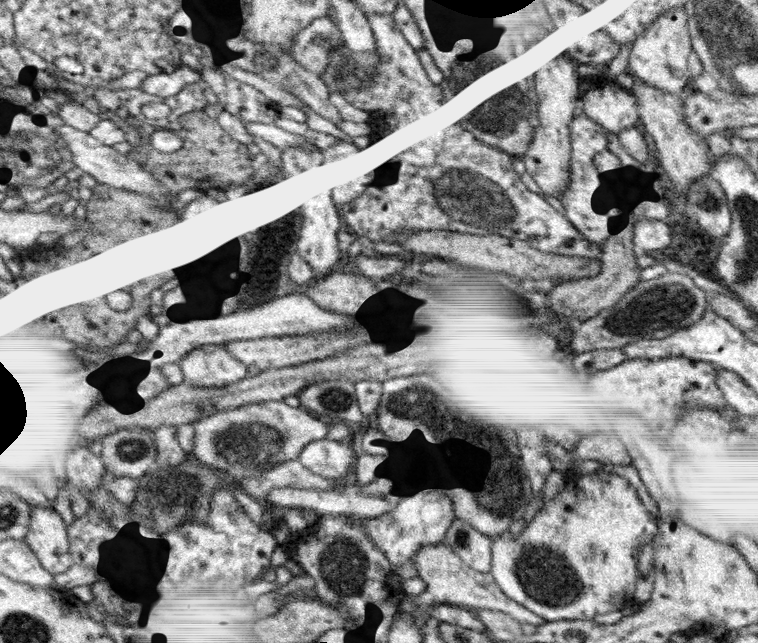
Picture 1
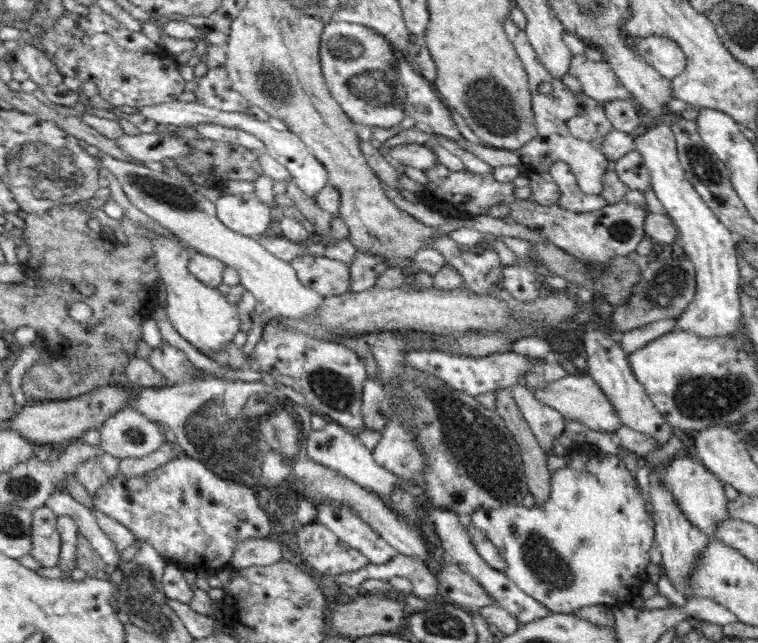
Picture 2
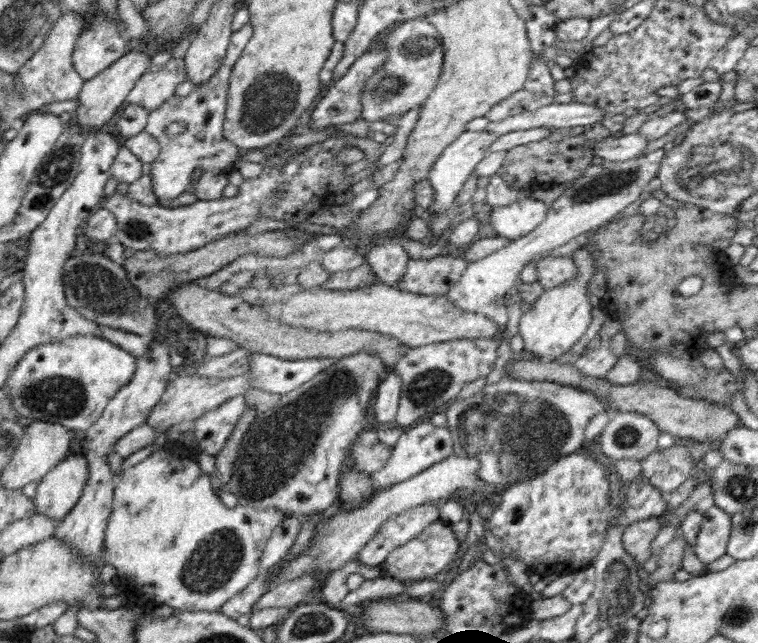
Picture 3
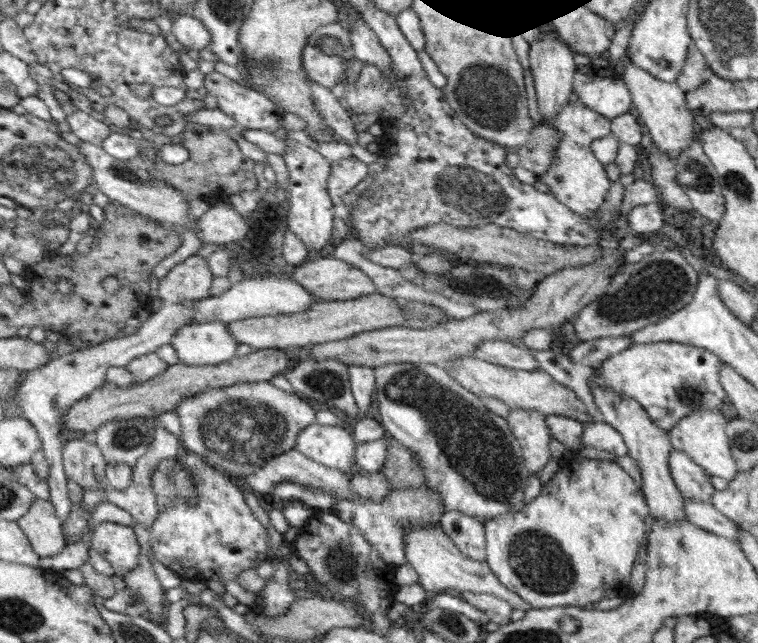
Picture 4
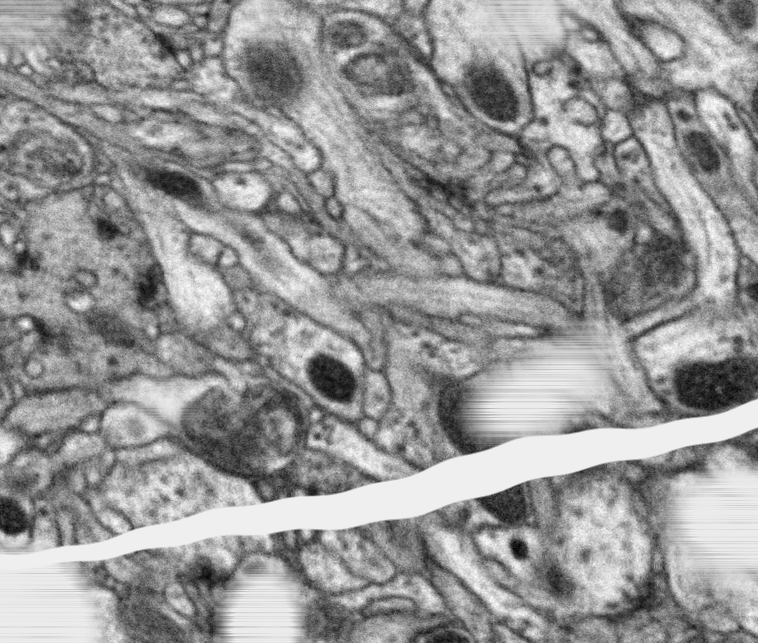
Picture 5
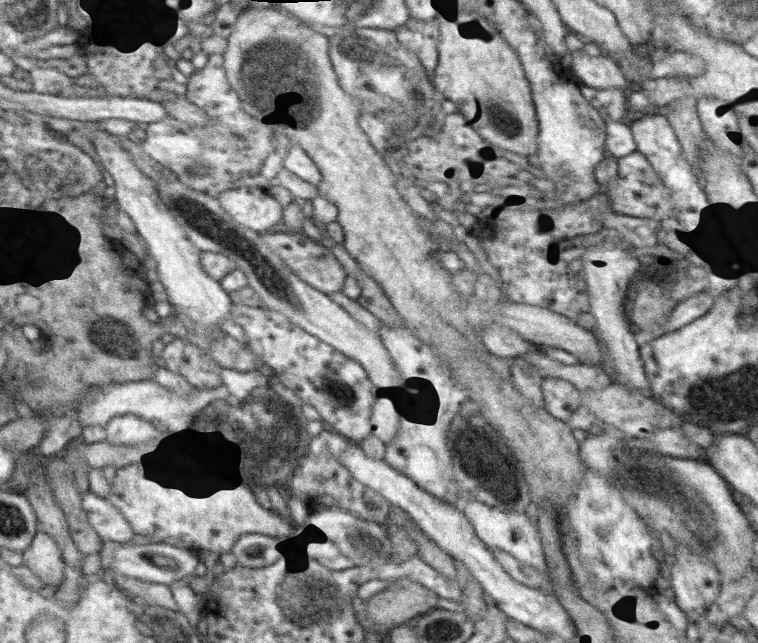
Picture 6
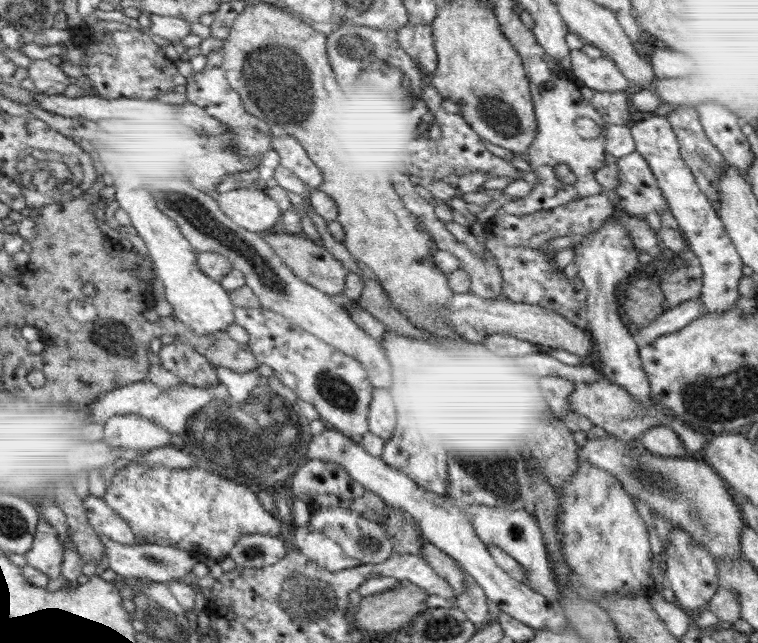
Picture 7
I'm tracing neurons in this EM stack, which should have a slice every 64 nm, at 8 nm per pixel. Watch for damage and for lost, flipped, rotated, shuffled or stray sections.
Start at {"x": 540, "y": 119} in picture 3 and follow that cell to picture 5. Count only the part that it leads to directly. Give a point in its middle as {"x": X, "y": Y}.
{"x": 284, "y": 133}

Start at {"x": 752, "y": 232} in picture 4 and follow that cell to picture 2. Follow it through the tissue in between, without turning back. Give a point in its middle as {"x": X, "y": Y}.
{"x": 721, "y": 134}

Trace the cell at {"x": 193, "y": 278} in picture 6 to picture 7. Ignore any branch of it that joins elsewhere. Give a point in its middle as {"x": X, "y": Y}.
{"x": 201, "y": 303}

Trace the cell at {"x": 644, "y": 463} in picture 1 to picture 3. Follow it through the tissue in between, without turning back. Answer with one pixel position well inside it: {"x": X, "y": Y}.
{"x": 83, "y": 529}

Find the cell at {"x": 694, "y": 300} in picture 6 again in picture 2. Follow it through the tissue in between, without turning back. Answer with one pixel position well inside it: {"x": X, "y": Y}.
{"x": 631, "y": 341}

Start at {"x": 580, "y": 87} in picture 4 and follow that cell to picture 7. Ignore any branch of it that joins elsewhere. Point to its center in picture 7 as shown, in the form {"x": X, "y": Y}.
{"x": 599, "y": 74}

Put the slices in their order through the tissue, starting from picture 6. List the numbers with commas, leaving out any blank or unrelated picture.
6, 7, 5, 2, 3, 4, 1

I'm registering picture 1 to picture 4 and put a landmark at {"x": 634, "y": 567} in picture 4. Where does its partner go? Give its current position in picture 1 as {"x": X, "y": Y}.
{"x": 641, "y": 580}

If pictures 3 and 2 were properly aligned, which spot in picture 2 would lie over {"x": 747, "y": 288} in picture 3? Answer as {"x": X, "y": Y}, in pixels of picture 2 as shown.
{"x": 10, "y": 288}

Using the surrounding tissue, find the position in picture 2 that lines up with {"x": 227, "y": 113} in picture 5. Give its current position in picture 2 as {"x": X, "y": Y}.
{"x": 230, "y": 127}

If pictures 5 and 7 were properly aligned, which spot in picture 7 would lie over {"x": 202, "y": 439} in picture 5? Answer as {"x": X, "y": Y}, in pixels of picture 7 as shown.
{"x": 203, "y": 446}

